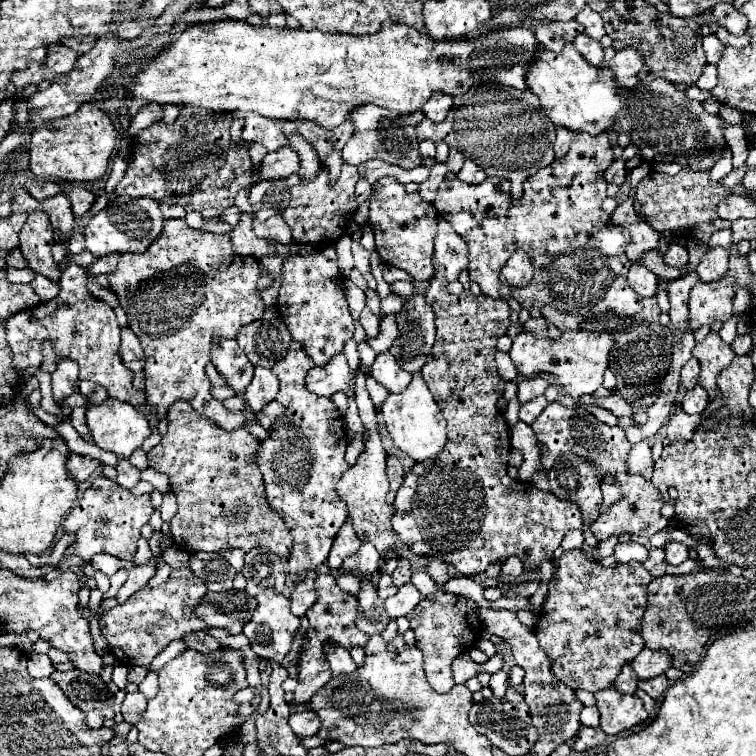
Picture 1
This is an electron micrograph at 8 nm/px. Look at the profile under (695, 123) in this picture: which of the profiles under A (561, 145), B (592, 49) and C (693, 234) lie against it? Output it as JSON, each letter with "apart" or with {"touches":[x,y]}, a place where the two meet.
{"A":{"touches":[566,128]},"B":{"touches":[583,57]},"C":{"touches":[694,169]}}

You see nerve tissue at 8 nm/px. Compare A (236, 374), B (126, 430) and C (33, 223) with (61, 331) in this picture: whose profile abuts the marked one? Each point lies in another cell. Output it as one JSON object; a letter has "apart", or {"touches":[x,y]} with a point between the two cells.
{"A":"apart","B":{"touches":[126,402]},"C":{"touches":[60,276]}}

